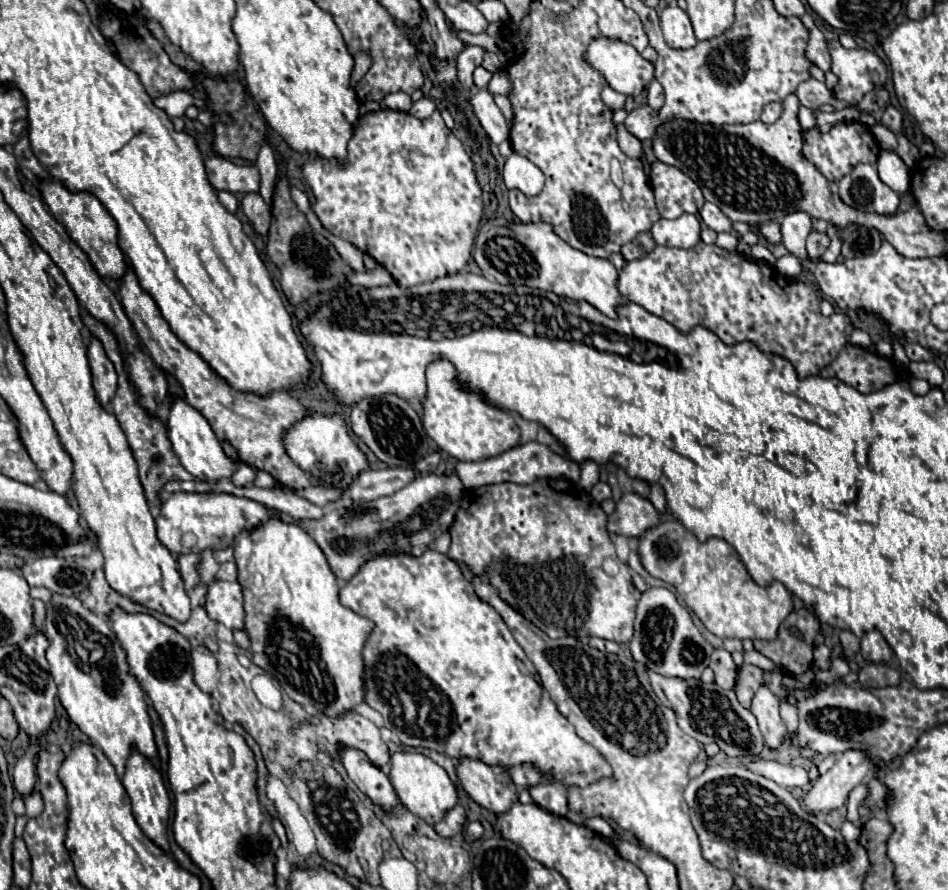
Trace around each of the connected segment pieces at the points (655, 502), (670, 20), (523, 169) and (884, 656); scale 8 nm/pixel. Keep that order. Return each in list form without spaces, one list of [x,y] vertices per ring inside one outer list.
[[[654,484],[654,486],[652,486],[650,502],[652,502],[652,506],[654,506],[660,514],[664,514],[664,512],[666,512],[666,498],[664,498],[664,490],[662,490],[658,484]]]
[[[666,6],[660,14],[660,28],[670,48],[692,48],[698,40],[692,32],[690,18],[678,6]]]
[[[512,154],[502,170],[502,178],[508,190],[518,188],[526,196],[536,196],[544,188],[544,176],[530,160],[524,160],[518,154]]]
[[[872,630],[862,636],[862,656],[874,664],[886,664],[892,658],[892,648],[878,630]]]

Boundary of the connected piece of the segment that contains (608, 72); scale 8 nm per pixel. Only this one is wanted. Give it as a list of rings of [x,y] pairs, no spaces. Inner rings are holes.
[[[594,38],[584,54],[586,62],[592,64],[596,70],[600,70],[606,78],[606,82],[620,94],[624,96],[638,96],[640,92],[646,90],[646,86],[654,80],[654,64],[644,60],[634,46],[624,44],[620,40],[610,40],[610,38]]]

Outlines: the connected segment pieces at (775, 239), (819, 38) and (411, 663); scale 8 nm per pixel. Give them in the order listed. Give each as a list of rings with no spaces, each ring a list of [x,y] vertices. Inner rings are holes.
[[[768,222],[768,224],[760,224],[760,236],[768,242],[768,244],[778,244],[780,242],[780,224],[778,222]]]
[[[804,14],[804,16],[802,16],[802,22],[804,22],[804,26],[806,26],[806,28],[810,28],[810,42],[808,42],[808,50],[806,50],[808,60],[810,60],[810,62],[814,62],[820,70],[828,72],[832,64],[830,64],[828,44],[826,44],[826,40],[824,40],[822,32],[814,26],[814,20],[812,20],[812,16],[810,16],[810,14]]]
[[[426,550],[420,558],[412,558],[412,556],[406,556],[406,554],[400,554],[400,556],[380,556],[380,558],[374,558],[370,562],[366,562],[358,574],[340,590],[340,602],[348,608],[352,608],[354,612],[370,618],[376,628],[372,630],[368,642],[366,642],[366,648],[364,648],[364,662],[366,662],[366,672],[364,672],[364,678],[366,678],[366,704],[372,706],[374,710],[378,710],[384,718],[384,726],[394,730],[394,734],[400,738],[402,744],[406,746],[422,746],[422,748],[430,748],[430,750],[436,750],[436,752],[446,752],[450,758],[476,758],[476,760],[482,760],[484,764],[490,764],[490,766],[514,766],[514,764],[522,764],[522,762],[534,762],[536,768],[544,770],[548,776],[550,776],[550,782],[548,784],[538,784],[538,786],[532,786],[532,800],[552,812],[552,814],[558,814],[558,816],[564,816],[566,814],[566,806],[568,806],[568,798],[566,798],[566,788],[568,786],[588,786],[590,782],[596,782],[598,778],[602,776],[612,776],[610,772],[610,766],[608,762],[588,744],[584,742],[582,738],[578,738],[578,734],[574,732],[574,726],[558,712],[556,705],[550,698],[549,694],[543,690],[538,682],[538,676],[536,676],[536,668],[534,664],[528,660],[528,656],[524,654],[524,650],[520,648],[520,644],[514,640],[512,632],[508,630],[508,626],[504,624],[504,620],[498,616],[498,612],[482,602],[476,594],[474,594],[474,588],[470,582],[466,582],[466,578],[462,576],[462,570],[460,566],[450,560],[448,556],[444,554],[438,554],[436,550]],[[420,708],[432,708],[428,714],[422,714]]]

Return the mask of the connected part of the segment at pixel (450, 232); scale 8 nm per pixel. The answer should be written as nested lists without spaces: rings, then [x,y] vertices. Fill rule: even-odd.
[[[384,108],[384,110],[378,110],[378,112],[368,112],[368,114],[360,116],[358,124],[354,126],[352,138],[348,142],[348,156],[344,158],[342,164],[336,158],[310,156],[310,160],[304,164],[302,172],[304,172],[304,178],[306,178],[306,182],[310,184],[314,196],[316,196],[316,204],[312,208],[316,212],[316,216],[320,218],[320,222],[324,224],[324,228],[328,228],[334,236],[340,236],[340,238],[352,242],[360,252],[372,256],[380,266],[384,266],[392,274],[396,284],[400,284],[402,288],[410,288],[410,286],[422,284],[422,282],[432,282],[432,280],[436,280],[440,276],[446,276],[446,274],[456,274],[458,270],[462,270],[466,266],[466,262],[470,258],[470,252],[472,252],[472,246],[474,246],[478,226],[480,226],[480,218],[482,218],[482,212],[484,212],[482,188],[480,188],[478,178],[476,178],[474,162],[470,160],[464,144],[452,134],[452,130],[448,130],[444,126],[442,116],[440,116],[438,110],[430,118],[424,118],[424,120],[414,118],[408,112],[396,112],[396,110],[390,110],[390,108]]]

